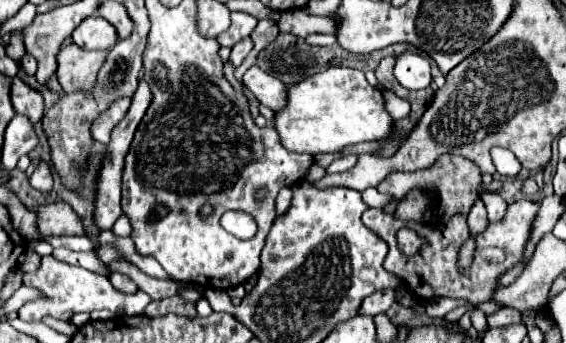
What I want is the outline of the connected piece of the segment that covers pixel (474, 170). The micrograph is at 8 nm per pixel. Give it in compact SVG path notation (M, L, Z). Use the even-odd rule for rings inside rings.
M443 155L440 157L433 167L415 172L392 172L387 175L381 183L379 183L379 191L381 193L391 193L395 197L405 197L411 189L437 189L440 197L437 212L439 217L447 221L453 213L469 213L469 209L473 207L473 203L481 197L479 195L479 185L481 185L481 171L479 167L475 167L469 159L458 155Z

